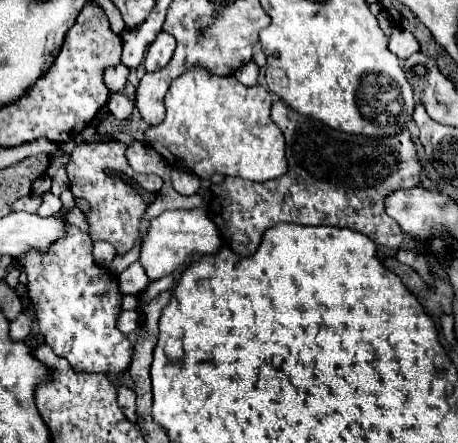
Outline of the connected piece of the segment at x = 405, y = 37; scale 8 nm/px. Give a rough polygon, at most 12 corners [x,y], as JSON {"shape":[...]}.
{"shape":[[395,28],[389,50],[401,60],[419,52],[411,32]]}

